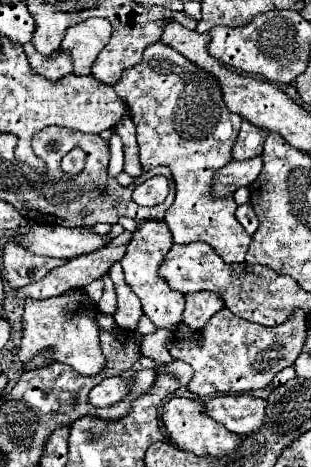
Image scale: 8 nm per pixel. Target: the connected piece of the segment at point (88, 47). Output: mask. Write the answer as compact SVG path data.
M88 18L86 22L66 30L62 48L70 50L76 76L90 76L90 66L108 44L110 32L110 22L102 18Z

